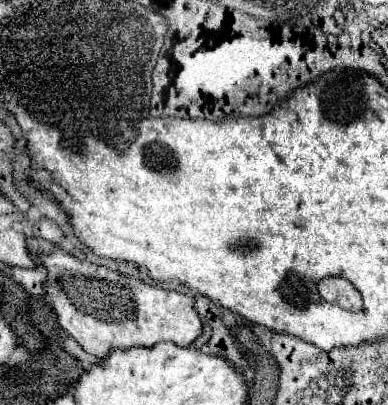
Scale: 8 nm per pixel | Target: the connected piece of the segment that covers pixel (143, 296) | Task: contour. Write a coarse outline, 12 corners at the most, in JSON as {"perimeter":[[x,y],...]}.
{"perimeter":[[27,250],[59,326],[85,352],[201,334],[193,298],[77,260]]}

